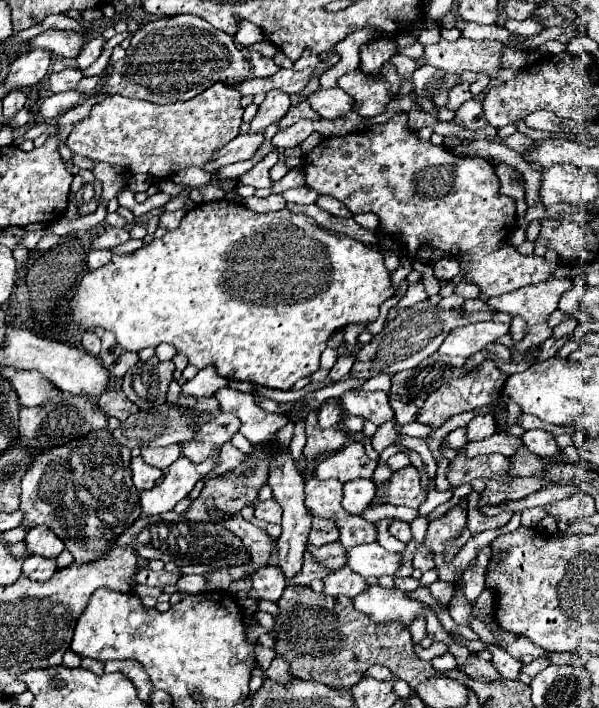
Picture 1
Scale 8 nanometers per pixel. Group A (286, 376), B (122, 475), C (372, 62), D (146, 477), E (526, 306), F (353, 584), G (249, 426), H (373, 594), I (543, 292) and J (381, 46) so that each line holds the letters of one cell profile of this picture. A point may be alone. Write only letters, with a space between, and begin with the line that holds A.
A
B
C J
D
E I
F
G
H

